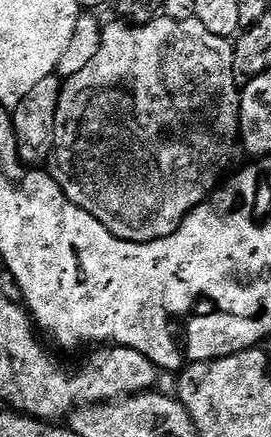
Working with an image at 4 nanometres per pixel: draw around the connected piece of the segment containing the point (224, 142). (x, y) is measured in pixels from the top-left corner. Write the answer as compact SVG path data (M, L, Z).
M165 17L151 19L149 23L129 25L123 21L107 24L102 33L102 45L98 53L82 73L74 73L74 77L67 80L60 88L58 113L54 121L54 145L50 156L50 174L58 186L64 190L66 197L74 201L86 213L90 213L110 233L120 239L134 241L135 243L149 243L162 237L170 237L182 225L182 221L204 202L213 191L217 190L221 182L220 174L228 167L232 159L232 150L238 147L240 133L240 91L238 90L238 76L234 57L232 56L233 44L227 39L218 37L202 25L196 18L190 20L172 20Z

